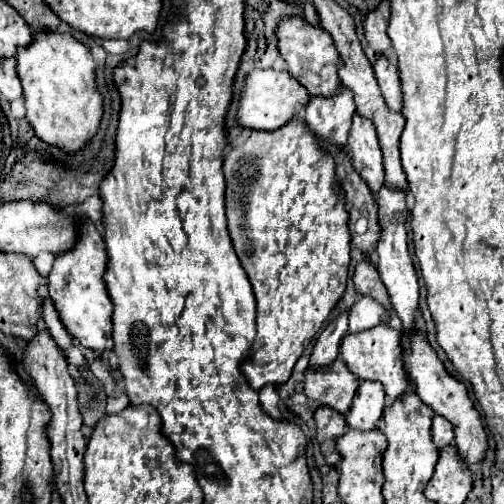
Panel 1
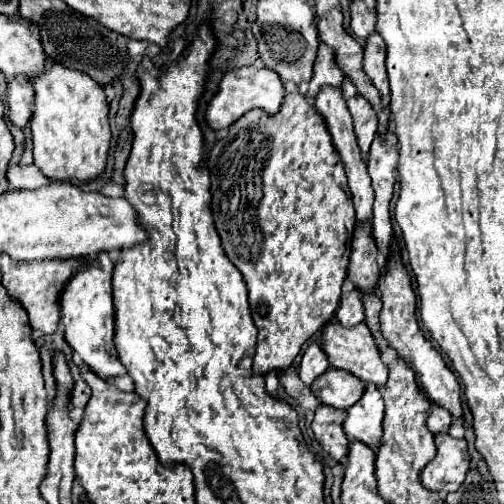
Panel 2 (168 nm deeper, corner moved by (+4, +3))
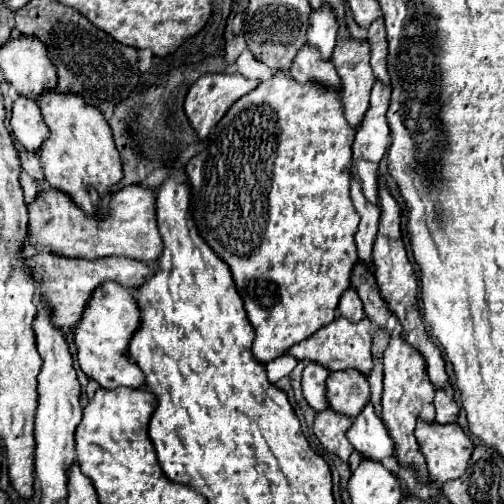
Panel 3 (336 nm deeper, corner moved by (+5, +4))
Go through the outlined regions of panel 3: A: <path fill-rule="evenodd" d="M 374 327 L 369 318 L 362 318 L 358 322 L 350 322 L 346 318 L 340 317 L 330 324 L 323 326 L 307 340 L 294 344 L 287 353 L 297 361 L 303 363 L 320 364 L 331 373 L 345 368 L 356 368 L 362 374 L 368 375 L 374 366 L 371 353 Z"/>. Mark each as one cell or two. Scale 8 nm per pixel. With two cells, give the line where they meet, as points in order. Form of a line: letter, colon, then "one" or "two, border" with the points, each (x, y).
A: one

